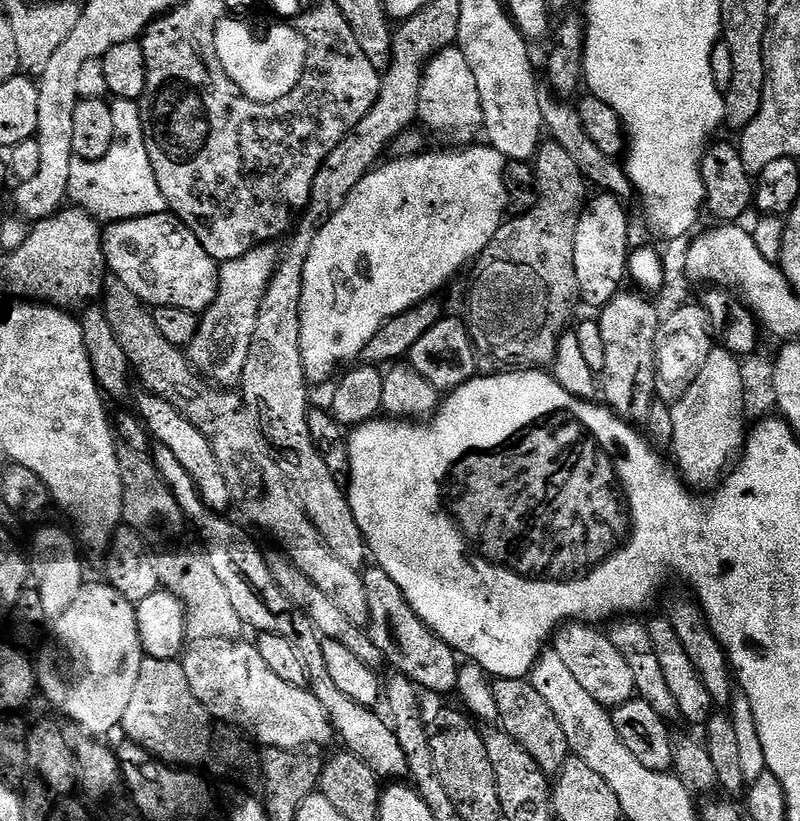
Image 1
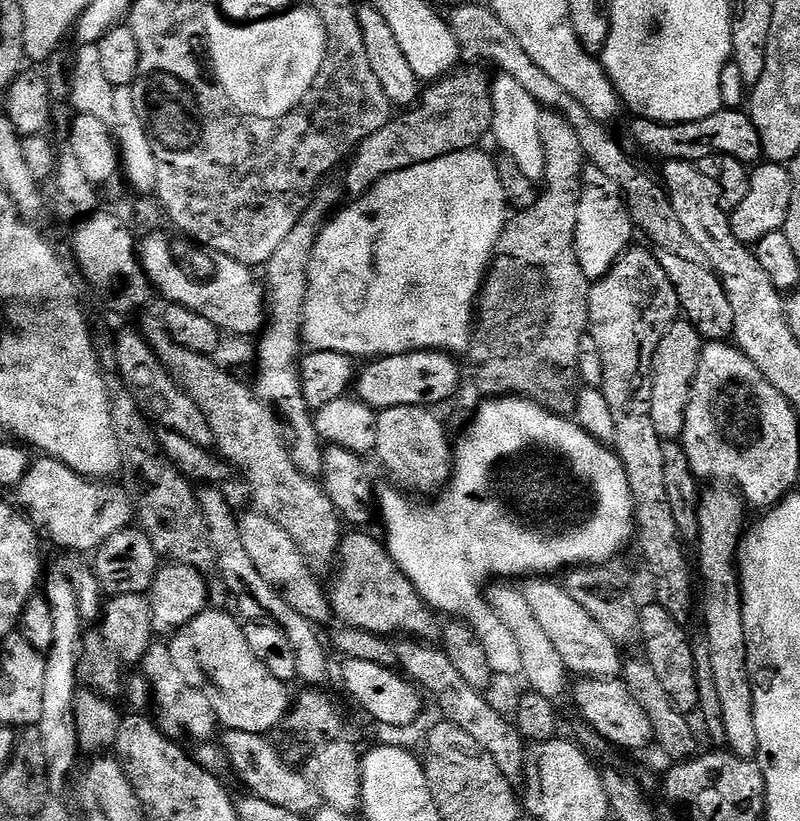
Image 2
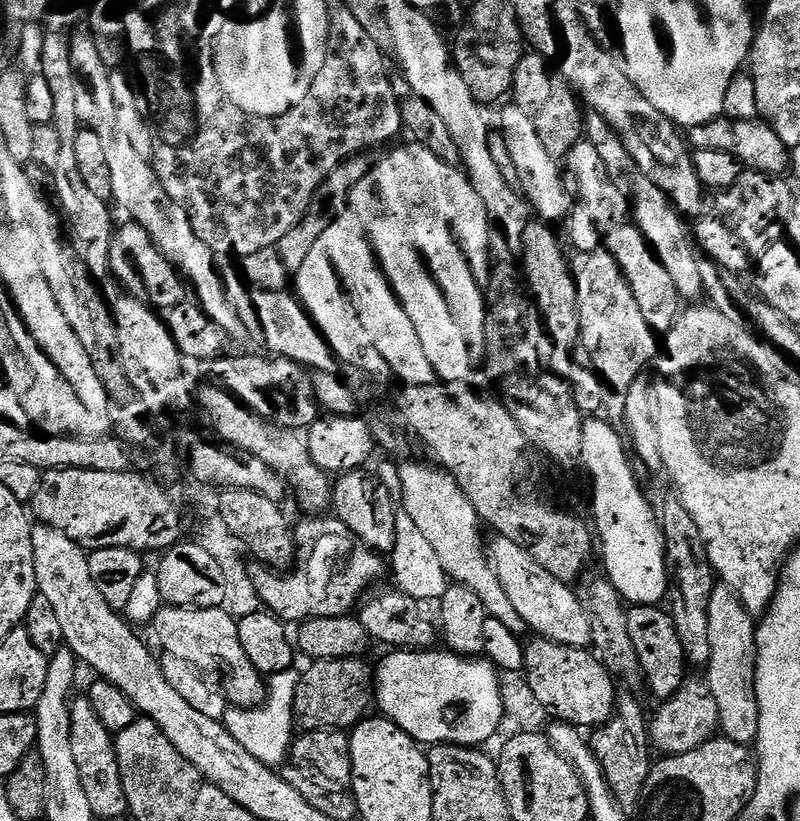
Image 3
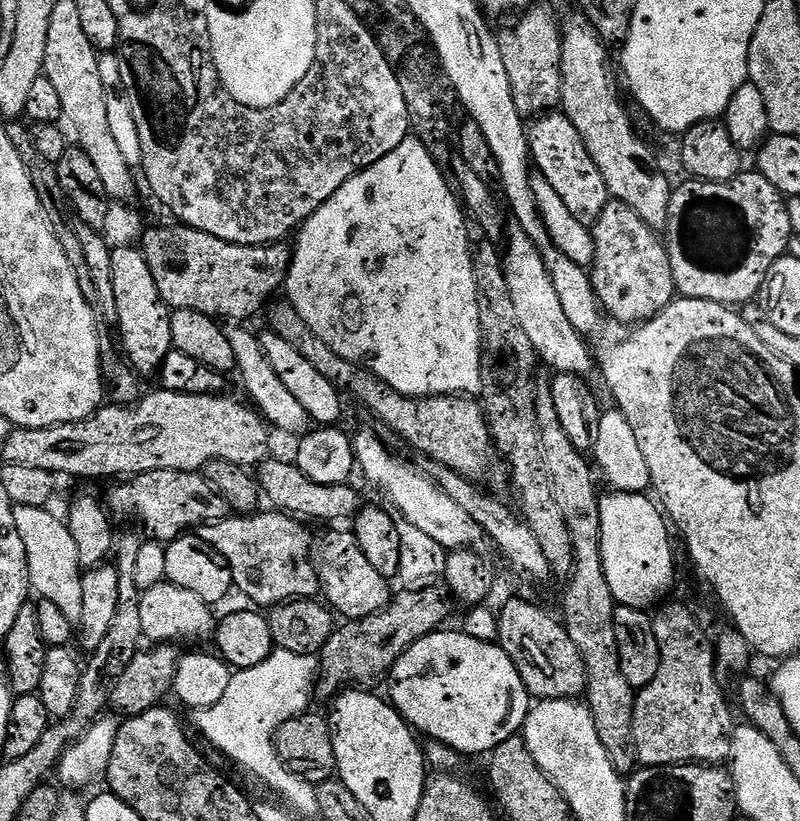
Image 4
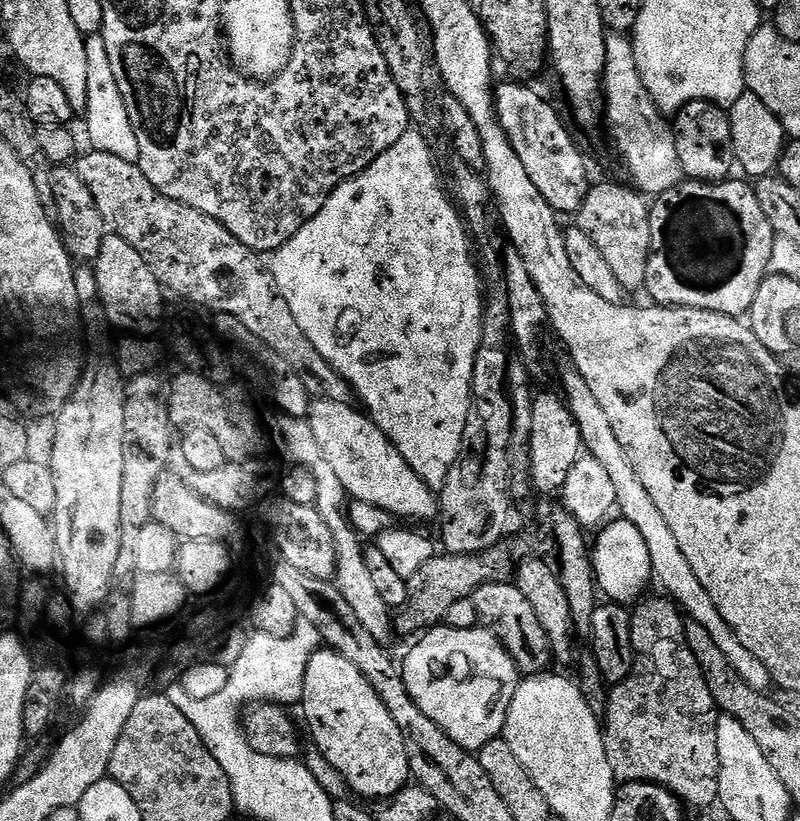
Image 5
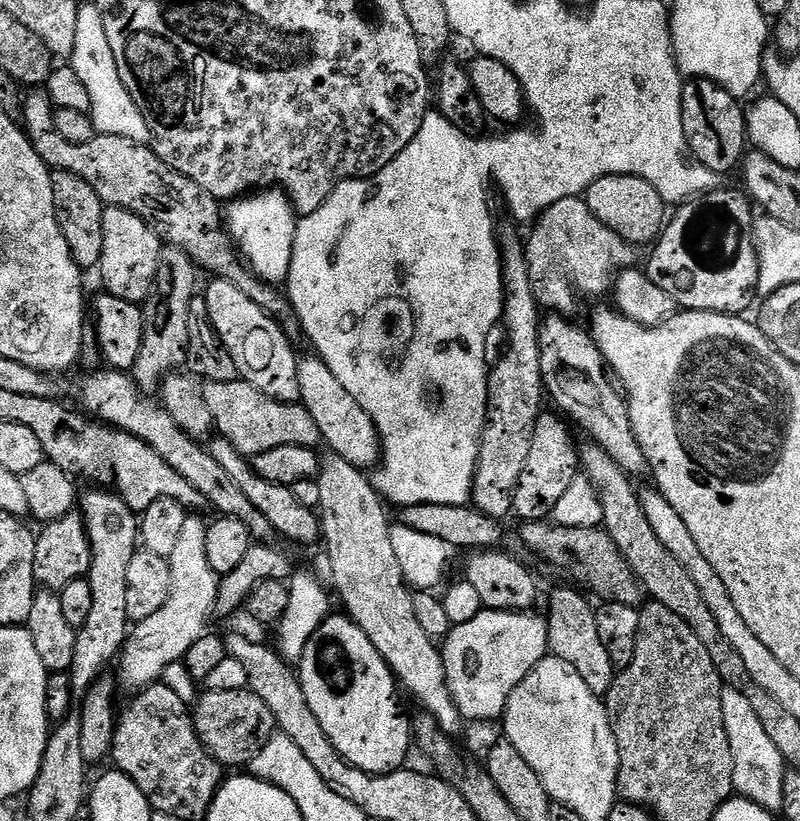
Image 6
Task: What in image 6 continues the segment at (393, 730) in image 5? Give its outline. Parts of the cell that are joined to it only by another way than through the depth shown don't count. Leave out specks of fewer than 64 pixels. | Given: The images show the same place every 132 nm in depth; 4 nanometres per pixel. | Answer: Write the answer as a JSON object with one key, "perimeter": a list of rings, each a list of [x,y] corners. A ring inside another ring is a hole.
{"perimeter":[[[344,614],[339,615],[329,615],[324,624],[318,626],[298,659],[302,694],[306,694],[306,702],[310,702],[314,718],[318,718],[322,730],[326,730],[326,738],[330,738],[334,750],[338,750],[338,754],[346,762],[350,762],[358,770],[371,772],[373,776],[403,769],[408,747],[413,747],[414,737],[410,731],[409,717],[406,718],[400,713],[400,704],[396,701],[398,681],[374,646],[374,642],[366,638],[364,631],[351,618]]]}

